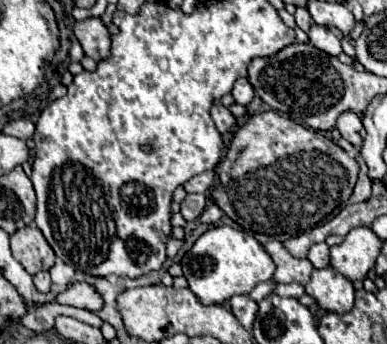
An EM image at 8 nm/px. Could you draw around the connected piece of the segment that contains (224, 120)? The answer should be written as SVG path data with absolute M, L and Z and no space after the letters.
M222 104L212 106L210 114L212 114L212 118L214 118L214 124L216 124L218 132L222 132L222 134L230 132L230 130L232 130L232 126L236 124L236 116L234 116L226 106L222 106Z

